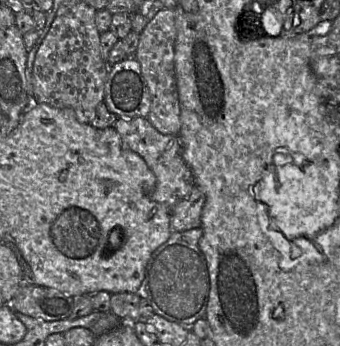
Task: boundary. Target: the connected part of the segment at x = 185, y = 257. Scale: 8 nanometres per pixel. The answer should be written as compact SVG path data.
M201 227L172 232L169 239L152 253L138 293L141 299L150 303L154 314L186 328L191 328L206 314L209 280L207 265L198 245L202 234Z

